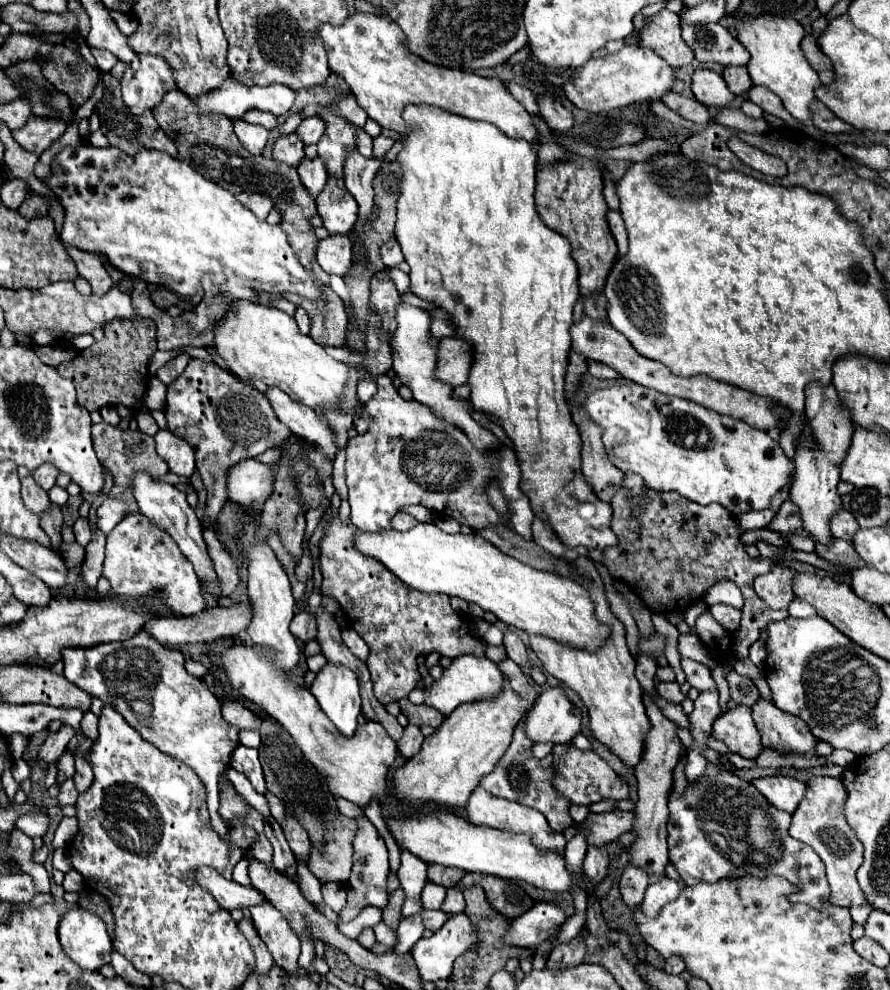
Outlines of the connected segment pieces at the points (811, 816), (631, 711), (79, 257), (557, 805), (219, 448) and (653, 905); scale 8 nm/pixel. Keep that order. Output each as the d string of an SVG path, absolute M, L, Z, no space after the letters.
M835 777L813 779L811 783L807 783L805 801L801 801L799 809L793 813L789 833L793 839L803 841L809 847L813 847L813 851L825 863L827 879L829 879L829 887L831 887L829 903L851 909L851 907L867 905L867 897L859 889L859 883L855 879L855 873L863 863L863 845L855 837L855 833L851 831L851 827L847 825L847 821L843 817L845 799L847 799L847 791L845 791L841 779L835 779Z
M577 557L573 563L567 565L571 569L569 579L579 583L583 589L587 589L587 593L591 593L597 621L611 629L607 645L595 651L585 651L585 649L573 649L573 645L565 645L561 641L553 641L551 637L539 637L539 635L529 635L529 645L535 651L535 655L541 659L543 669L547 673L551 673L553 677L557 677L559 681L563 681L567 687L575 689L581 695L583 703L589 709L591 731L595 739L605 743L627 765L637 765L643 753L643 737L651 725L645 715L643 693L635 677L635 661L627 649L625 627L609 609L605 581L597 565L587 557Z
M63 243L63 245L67 249L67 253L73 257L73 261L77 261L79 275L89 281L93 295L105 295L113 287L113 281L105 269L105 265L97 257L93 257L91 253L85 253L69 243Z
M525 717L521 719L521 723L515 727L515 735L513 735L513 741L507 749L507 753L499 759L497 767L485 775L481 779L481 785L483 789L487 789L489 793L497 795L497 797L505 797L509 801L517 801L521 805L527 805L527 807L535 807L537 811L541 811L545 815L545 819L549 821L549 827L555 831L555 833L561 833L565 827L573 825L573 819L569 815L569 807L571 807L571 801L563 795L557 793L555 785L553 785L553 779L557 775L557 769L551 765L551 767L543 767L541 761L533 755L533 741L529 741L529 737L525 735Z
M191 359L179 379L167 387L165 417L169 431L195 449L197 469L207 489L207 521L213 523L227 501L227 473L243 459L257 457L267 449L281 449L293 435L273 413L267 397L251 385L239 383L229 371L203 359Z
M663 877L661 881L649 885L649 889L647 889L647 893L645 893L645 899L643 899L643 903L641 903L643 911L645 911L649 917L657 915L663 905L667 905L667 903L671 903L671 901L675 901L675 899L679 897L681 889L683 889L683 887L681 887L677 881L669 879L669 877Z

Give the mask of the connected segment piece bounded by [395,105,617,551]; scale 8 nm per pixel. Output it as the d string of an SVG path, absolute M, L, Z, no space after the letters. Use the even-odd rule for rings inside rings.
M407 105L403 111L403 121L411 127L407 133L403 133L399 137L399 141L403 143L403 149L397 155L397 161L401 163L403 169L403 183L401 183L401 195L397 201L397 227L395 227L395 237L403 249L405 261L411 267L411 291L423 299L435 301L439 307L447 309L449 315L453 317L455 325L457 325L457 337L463 337L465 341L469 341L473 345L473 367L471 367L471 375L469 375L469 387L471 387L471 395L469 401L475 405L477 411L483 413L491 413L493 421L499 423L507 435L513 439L515 443L515 451L517 451L517 459L521 465L521 489L525 491L525 495L531 501L533 511L549 521L555 529L555 533L559 535L559 539L569 545L585 545L585 547L595 547L599 551L603 551L609 545L617 545L617 537L615 533L609 529L609 521L611 521L611 505L597 499L597 495L593 491L589 491L589 485L585 483L585 479L581 477L581 469L579 469L579 453L581 453L581 439L577 433L575 423L571 421L571 411L565 403L565 395L563 395L563 387L565 387L565 369L569 365L569 351L571 351L571 337L569 337L569 327L573 321L573 307L575 301L579 299L579 269L577 263L571 255L571 243L569 239L565 239L563 235L559 235L557 231L549 229L539 213L535 213L535 163L537 163L537 153L541 149L541 137L537 137L535 141L525 141L525 139L511 139L505 133L501 133L501 129L493 127L487 121L475 121L475 119L467 119L461 115L453 115L445 109L437 109L437 107L429 107L429 105ZM427 267L437 267L441 273L441 285L433 285L427 275L425 269Z

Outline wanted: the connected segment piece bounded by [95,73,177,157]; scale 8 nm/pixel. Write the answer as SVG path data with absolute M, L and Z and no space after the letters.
M109 73L103 75L103 85L105 87L111 87L113 89L113 101L111 103L105 103L103 99L95 105L95 109L99 111L99 117L101 117L101 131L103 135L109 139L109 143L117 149L121 149L123 153L137 153L139 147L145 147L145 149L157 149L157 151L165 151L169 153L171 157L177 157L177 145L173 139L169 139L161 127L157 125L155 117L151 111L145 111L143 115L133 115L123 103L121 103L121 93L119 93L119 81L113 79Z

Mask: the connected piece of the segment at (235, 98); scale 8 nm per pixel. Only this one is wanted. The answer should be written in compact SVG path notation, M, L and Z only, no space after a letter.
M229 75L229 77L221 83L221 87L211 89L209 93L205 93L205 95L201 95L201 97L195 97L195 99L191 99L191 101L193 101L197 113L221 113L221 115L225 115L225 117L229 117L229 119L241 119L241 117L243 117L247 111L251 111L251 109L269 111L269 113L273 113L273 115L277 115L277 117L279 117L279 115L285 115L285 113L291 109L293 99L295 99L295 91L289 89L287 85L267 85L267 87L253 85L253 87L249 87L249 85L241 85L233 75Z

